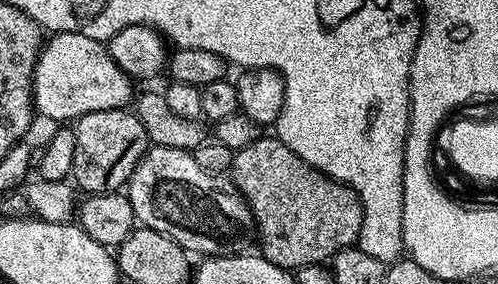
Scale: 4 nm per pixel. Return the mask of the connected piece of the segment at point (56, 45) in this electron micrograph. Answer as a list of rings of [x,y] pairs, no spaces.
[[[76,32],[51,33],[35,60],[32,105],[39,115],[51,118],[54,124],[66,124],[88,112],[125,107],[132,98],[130,86],[132,80],[111,62],[109,49],[103,43]]]

